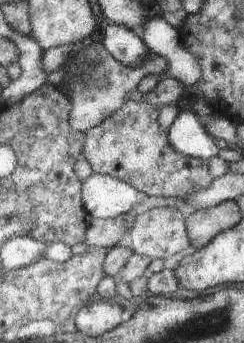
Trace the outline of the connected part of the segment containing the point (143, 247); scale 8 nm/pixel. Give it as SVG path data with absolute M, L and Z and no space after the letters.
M173 208L148 209L147 212L137 215L134 219L124 244L126 243L134 253L146 255L151 260L166 257L169 259L191 245L186 226L186 214Z

